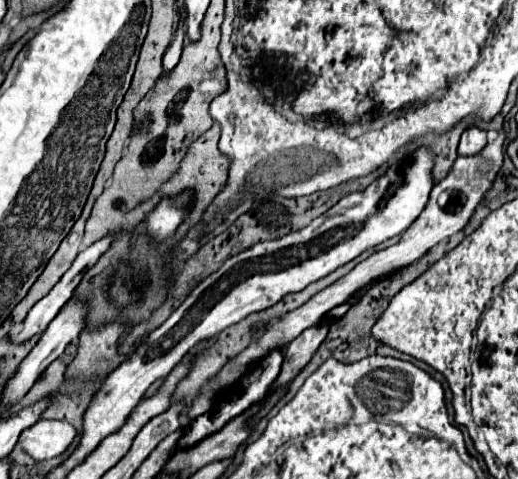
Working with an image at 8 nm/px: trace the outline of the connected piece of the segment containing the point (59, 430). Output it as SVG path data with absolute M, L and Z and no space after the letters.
M41 419L19 437L19 447L27 451L35 461L43 461L65 453L75 437L77 429L73 425L65 421L57 423Z

